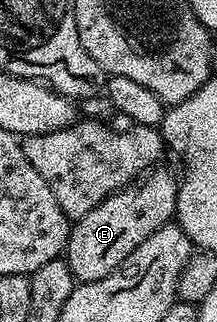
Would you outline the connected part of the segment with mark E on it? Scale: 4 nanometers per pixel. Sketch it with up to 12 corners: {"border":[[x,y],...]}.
{"border":[[161,169],[72,223],[63,257],[103,280],[174,221],[179,182]]}

